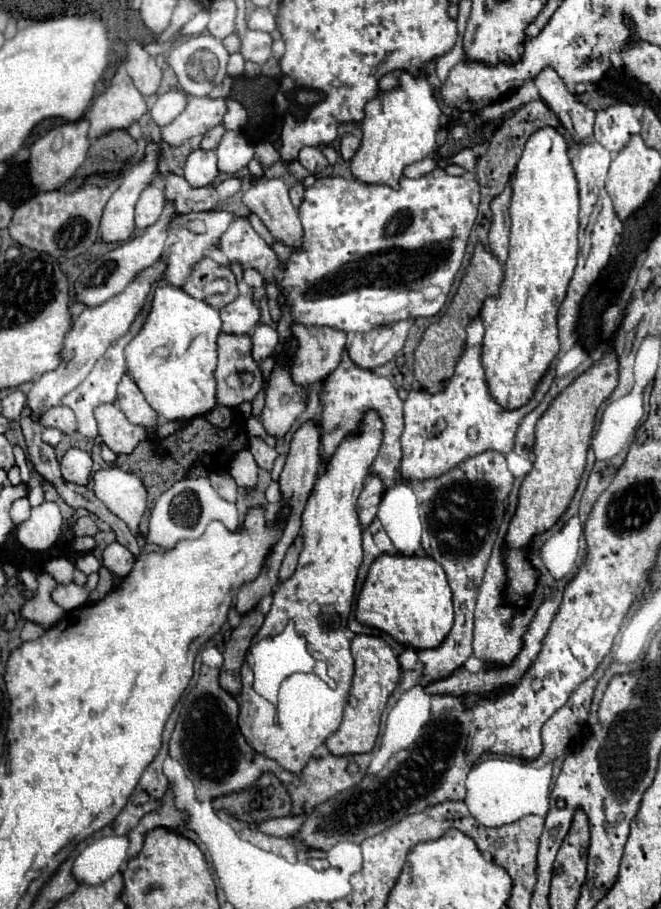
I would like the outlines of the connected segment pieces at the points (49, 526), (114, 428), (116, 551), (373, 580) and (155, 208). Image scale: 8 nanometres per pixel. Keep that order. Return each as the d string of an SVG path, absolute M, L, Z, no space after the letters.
M54 502L32 508L30 518L16 526L16 540L28 550L48 550L62 532L62 514Z
M98 404L94 416L102 442L116 454L130 454L146 436L146 428L130 424L116 404Z
M112 542L104 550L104 562L102 564L106 568L110 568L110 572L114 572L116 576L122 578L122 576L126 576L126 572L130 572L130 568L134 564L134 556L120 542Z
M380 554L366 576L358 596L356 620L390 634L416 650L436 648L454 624L452 592L442 566L430 556Z
M152 184L146 186L138 198L138 204L136 204L136 226L140 230L152 226L160 218L164 206L166 206L164 192Z

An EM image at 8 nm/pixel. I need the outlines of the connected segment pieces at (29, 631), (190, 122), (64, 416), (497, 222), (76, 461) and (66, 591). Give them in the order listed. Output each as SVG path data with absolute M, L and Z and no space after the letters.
M26 620L26 622L24 622L24 628L22 628L22 640L24 640L24 642L26 642L26 640L36 640L38 636L42 636L42 632L44 632L44 628L42 628L40 624Z
M190 96L190 104L186 110L168 126L160 130L162 142L168 146L180 146L192 136L202 136L210 128L222 124L222 116L226 114L226 102L222 98L196 98Z
M54 406L46 416L42 416L40 424L44 428L58 428L62 434L74 434L76 432L76 416L66 406Z
M508 182L504 192L498 194L492 202L492 226L488 232L488 240L490 240L490 250L494 252L494 256L498 256L500 264L506 262L508 256L508 234L510 234L510 216L508 216L508 206L510 206L510 198L512 198L512 184Z
M70 448L60 460L60 472L66 482L74 482L74 484L82 484L82 486L88 484L90 474L92 474L90 454L84 450L78 450L78 448Z
M90 574L84 586L74 584L74 582L70 582L66 586L58 586L58 590L52 592L52 600L56 604L60 604L64 610L80 608L80 606L84 606L88 602L88 596L96 588L96 584L98 584L98 574Z

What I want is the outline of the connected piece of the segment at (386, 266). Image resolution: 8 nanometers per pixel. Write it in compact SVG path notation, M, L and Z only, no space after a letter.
M434 168L430 174L424 174L420 178L400 178L398 182L398 188L392 188L392 186L384 186L384 184L364 184L364 182L358 182L358 180L346 180L346 178L340 178L340 176L332 176L332 178L318 178L314 182L314 186L306 188L304 192L304 198L302 198L302 204L298 208L298 216L302 220L302 228L304 228L304 236L302 236L302 248L300 252L296 248L292 248L292 254L290 258L286 260L284 266L280 266L278 262L278 256L276 252L264 242L264 238L260 238L250 220L248 218L240 218L236 216L228 230L222 234L222 240L218 242L218 248L220 252L228 258L228 264L226 266L232 266L234 262L240 262L240 266L246 270L246 268L254 268L262 274L264 282L274 282L284 298L286 298L286 308L290 310L292 318L296 324L304 324L304 326L330 326L330 328L336 328L336 330L344 330L344 332L368 332L376 326L386 326L386 324L394 324L398 320L408 320L408 318L418 318L418 316L434 316L440 312L440 308L446 304L448 295L452 286L452 280L458 272L458 268L462 266L462 258L464 258L464 250L466 250L466 242L468 242L468 236L470 236L470 228L476 220L476 214L478 214L478 202L480 202L480 188L478 188L478 182L472 178L462 178L462 176L448 176L442 168Z

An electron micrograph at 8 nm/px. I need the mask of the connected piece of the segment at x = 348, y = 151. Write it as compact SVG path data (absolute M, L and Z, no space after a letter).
M344 134L342 140L340 140L340 154L344 160L350 160L354 156L354 152L358 150L358 144L360 144L360 138L354 136L354 134Z

